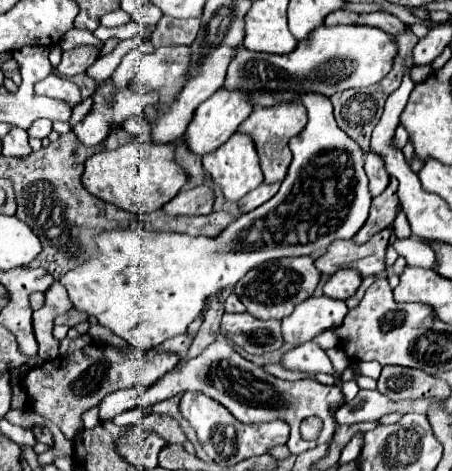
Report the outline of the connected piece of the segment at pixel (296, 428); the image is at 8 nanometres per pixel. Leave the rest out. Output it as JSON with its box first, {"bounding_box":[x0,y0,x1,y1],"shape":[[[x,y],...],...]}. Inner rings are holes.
{"bounding_box":[100,339,342,455],"shape":[[[218,339],[210,347],[206,347],[198,357],[194,357],[182,365],[176,365],[172,371],[168,371],[164,377],[160,377],[154,385],[150,385],[146,389],[134,389],[134,387],[120,389],[120,391],[114,391],[108,397],[104,397],[104,401],[100,403],[100,419],[114,419],[118,413],[122,413],[126,409],[134,409],[134,407],[152,407],[154,403],[160,403],[164,399],[170,399],[170,397],[174,397],[178,393],[186,393],[186,391],[200,391],[206,397],[212,397],[214,401],[224,405],[242,423],[264,423],[264,421],[274,421],[274,419],[286,421],[292,427],[292,433],[288,439],[288,449],[294,455],[304,453],[304,451],[332,439],[334,421],[328,413],[328,405],[332,401],[340,401],[340,397],[342,397],[340,387],[326,387],[326,385],[318,383],[316,379],[282,381],[274,375],[268,375],[256,363],[240,357],[228,341]],[[312,415],[322,419],[322,431],[320,431],[320,437],[316,437],[314,441],[304,441],[300,437],[300,423]]]}

